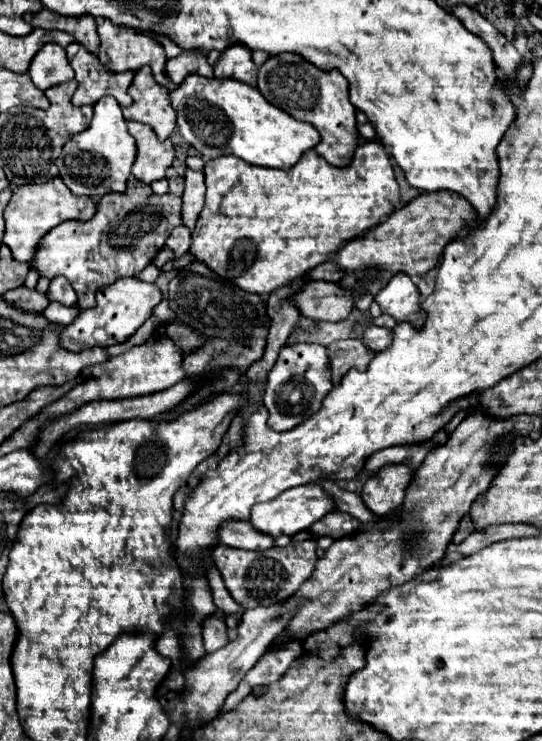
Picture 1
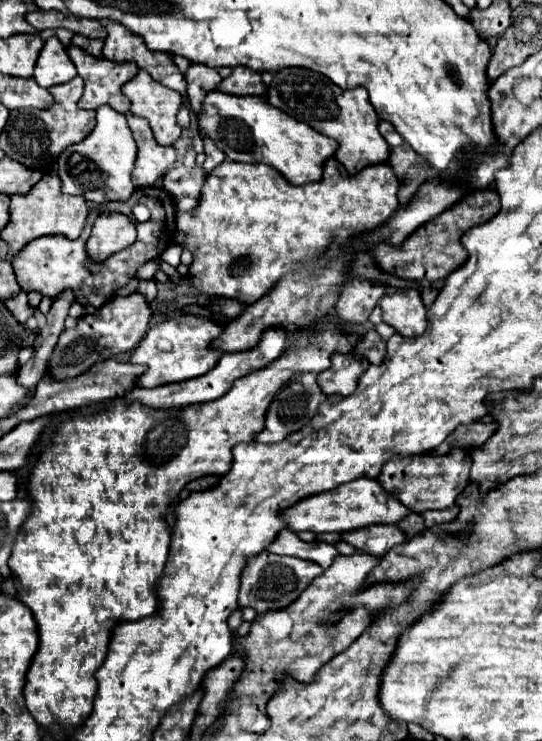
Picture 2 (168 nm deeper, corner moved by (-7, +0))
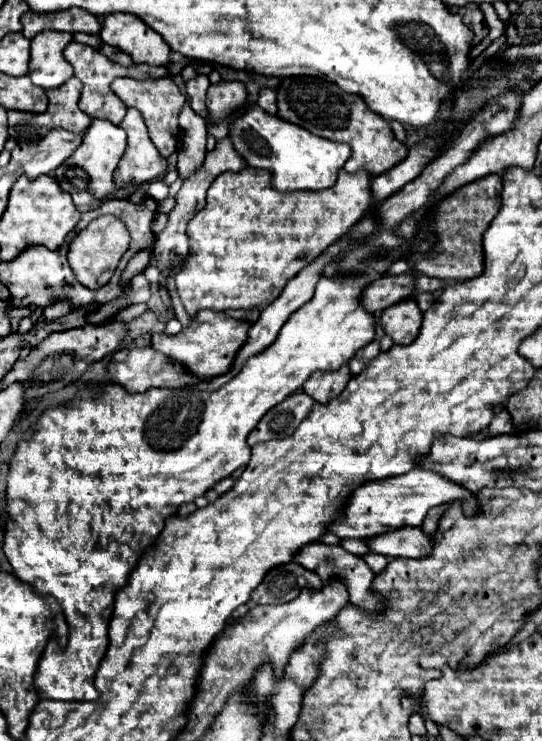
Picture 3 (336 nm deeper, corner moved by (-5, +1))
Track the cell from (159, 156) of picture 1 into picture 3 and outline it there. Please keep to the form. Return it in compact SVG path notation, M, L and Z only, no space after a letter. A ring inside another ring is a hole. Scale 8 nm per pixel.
M129 108L119 126L127 132L127 152L115 172L117 184L141 184L163 176L167 170L167 160L149 140L141 112Z

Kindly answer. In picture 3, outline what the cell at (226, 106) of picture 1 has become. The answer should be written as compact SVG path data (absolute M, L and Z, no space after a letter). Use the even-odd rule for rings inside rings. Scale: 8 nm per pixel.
M245 104L237 114L227 118L229 122L229 138L239 152L239 156L251 168L263 168L273 174L273 188L279 192L295 192L295 190L323 190L335 184L337 170L349 158L349 144L325 140L321 136L313 136L309 130L299 128L297 124L289 124L275 114L265 112L257 104Z

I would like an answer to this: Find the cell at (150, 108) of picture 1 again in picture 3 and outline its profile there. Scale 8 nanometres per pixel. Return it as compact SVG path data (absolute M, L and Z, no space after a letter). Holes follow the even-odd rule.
M117 78L111 84L113 92L125 102L125 106L133 106L137 108L147 124L149 130L149 138L151 142L157 146L157 150L161 152L161 156L171 156L177 150L177 142L179 142L179 112L185 104L185 96L183 92L177 88L177 84L171 78L147 78L147 80L135 80L135 78Z

